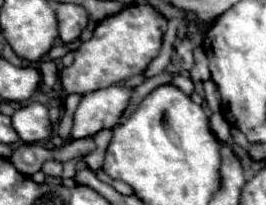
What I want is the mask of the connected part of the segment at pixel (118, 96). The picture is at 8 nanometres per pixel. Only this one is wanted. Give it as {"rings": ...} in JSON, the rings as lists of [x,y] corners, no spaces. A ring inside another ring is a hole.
{"rings":[[[112,84],[108,88],[84,94],[74,112],[72,138],[94,136],[102,128],[114,128],[122,112],[128,108],[130,96],[132,88],[124,84]]]}

